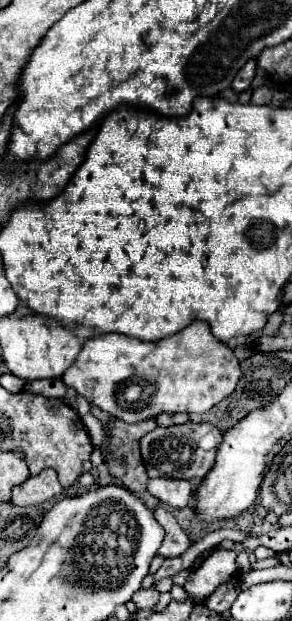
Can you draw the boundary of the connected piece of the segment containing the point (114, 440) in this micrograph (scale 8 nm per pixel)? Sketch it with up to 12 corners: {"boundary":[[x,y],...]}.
{"boundary":[[107,423],[109,473],[129,491],[147,491],[139,439],[157,427]]}

